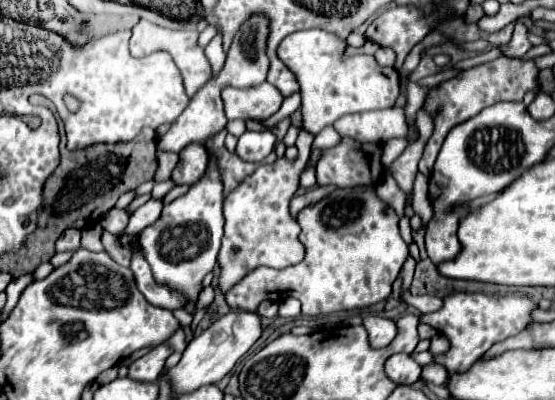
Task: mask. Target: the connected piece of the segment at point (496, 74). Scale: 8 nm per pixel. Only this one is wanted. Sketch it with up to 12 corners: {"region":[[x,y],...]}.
{"region":[[502,56],[442,82],[426,98],[430,176],[446,134],[496,102],[538,88],[532,60]]}

